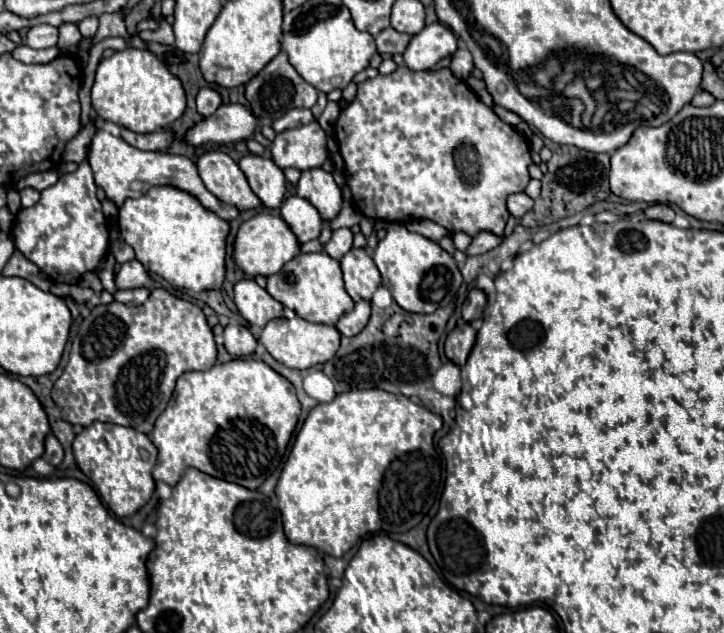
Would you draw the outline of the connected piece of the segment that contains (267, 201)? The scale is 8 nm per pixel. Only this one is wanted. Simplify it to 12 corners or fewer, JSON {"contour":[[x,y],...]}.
{"contour":[[246,154],[238,166],[266,208],[278,208],[286,178],[270,158]]}

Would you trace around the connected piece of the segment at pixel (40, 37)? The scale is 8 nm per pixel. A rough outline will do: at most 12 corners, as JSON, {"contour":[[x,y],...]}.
{"contour":[[38,24],[28,30],[30,48],[52,48],[58,44],[58,28]]}

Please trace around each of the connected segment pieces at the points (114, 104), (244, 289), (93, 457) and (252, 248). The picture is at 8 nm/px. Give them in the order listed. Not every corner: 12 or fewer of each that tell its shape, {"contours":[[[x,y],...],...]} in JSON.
{"contours":[[[146,48],[102,60],[92,108],[132,132],[186,110],[178,76]],[[254,278],[234,286],[234,304],[260,328],[274,318],[292,319]],[[94,422],[76,436],[78,468],[118,518],[154,492],[146,434]],[[256,214],[240,226],[234,260],[272,276],[300,254],[284,218]]]}

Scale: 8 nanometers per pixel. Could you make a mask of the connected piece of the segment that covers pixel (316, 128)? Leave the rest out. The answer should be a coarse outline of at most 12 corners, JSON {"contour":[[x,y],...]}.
{"contour":[[318,122],[276,134],[280,168],[310,170],[328,158]]}

